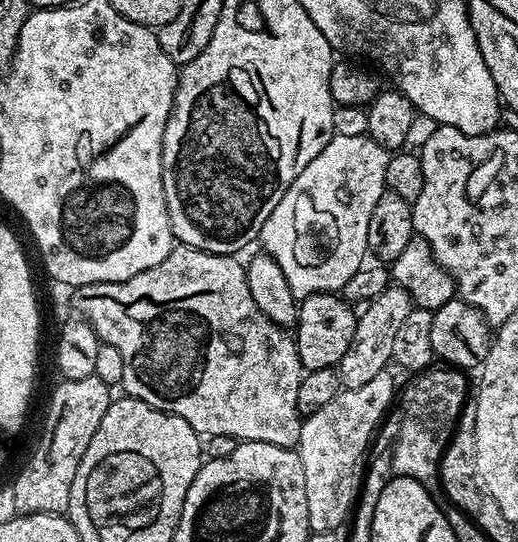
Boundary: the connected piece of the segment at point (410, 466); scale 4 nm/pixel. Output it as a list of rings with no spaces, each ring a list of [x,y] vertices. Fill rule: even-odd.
[[[452,365],[437,366],[420,372],[417,380],[402,395],[400,392],[391,417],[384,420],[375,439],[378,448],[390,446],[387,462],[394,476],[417,479],[431,493],[441,486],[441,454],[453,436],[457,418],[467,406],[465,394],[471,391],[471,383],[465,380],[464,370]]]

